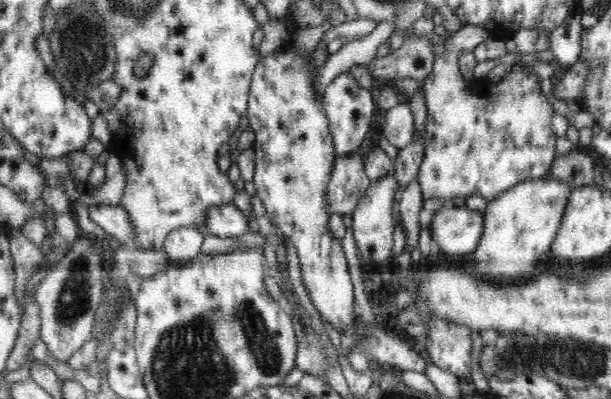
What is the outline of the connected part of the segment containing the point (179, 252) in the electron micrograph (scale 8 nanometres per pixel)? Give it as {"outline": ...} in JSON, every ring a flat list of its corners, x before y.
{"outline":[[197,227,175,228,168,233,162,246,169,261,173,263,184,263,190,257,196,259,201,253,205,234]]}

